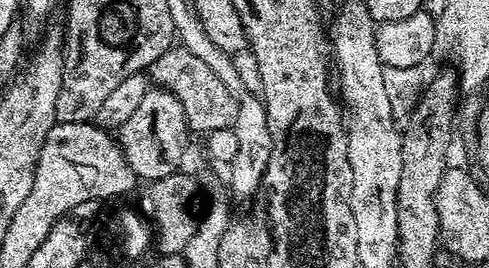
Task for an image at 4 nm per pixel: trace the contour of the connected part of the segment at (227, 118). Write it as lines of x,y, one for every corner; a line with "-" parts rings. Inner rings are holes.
173,44
154,64
150,67
150,78
161,90
169,90
178,98
182,108
186,112
189,131
196,130
201,136
207,136
214,130
231,130
234,120
238,116
238,103
234,96
230,96
226,84
210,72
210,64
198,60
194,52
190,52
186,47

